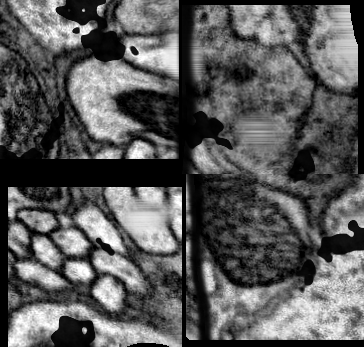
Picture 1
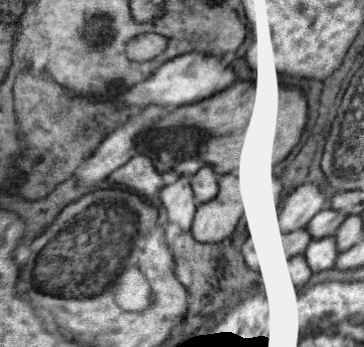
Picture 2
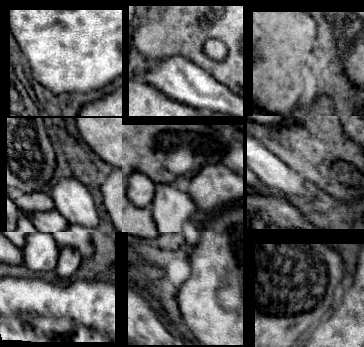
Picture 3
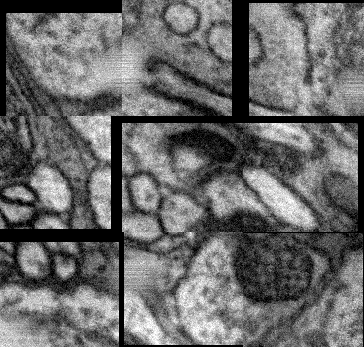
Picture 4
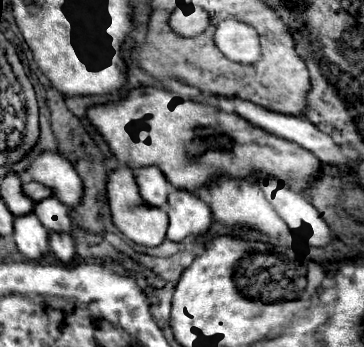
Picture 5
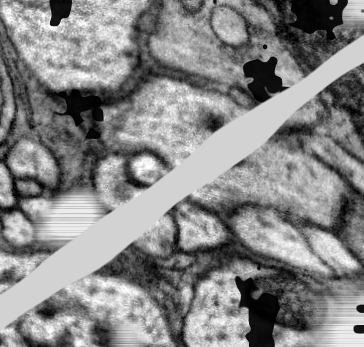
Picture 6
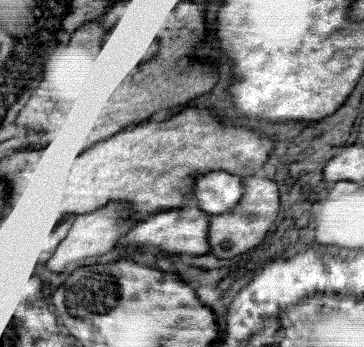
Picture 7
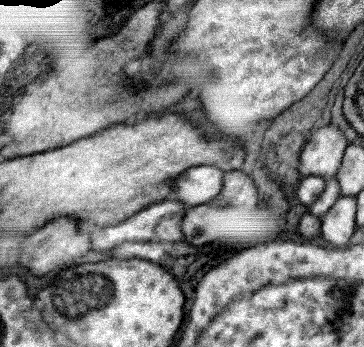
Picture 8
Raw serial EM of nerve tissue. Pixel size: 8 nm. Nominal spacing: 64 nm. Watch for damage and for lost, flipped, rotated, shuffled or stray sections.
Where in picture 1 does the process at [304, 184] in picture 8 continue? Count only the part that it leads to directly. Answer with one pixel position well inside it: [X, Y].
[41, 222]

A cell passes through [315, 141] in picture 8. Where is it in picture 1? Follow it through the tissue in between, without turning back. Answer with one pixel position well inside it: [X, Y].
[88, 217]

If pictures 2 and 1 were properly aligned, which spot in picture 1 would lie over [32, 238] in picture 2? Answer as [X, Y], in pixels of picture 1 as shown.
[315, 229]

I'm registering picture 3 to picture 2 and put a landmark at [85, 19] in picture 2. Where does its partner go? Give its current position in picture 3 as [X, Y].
[268, 31]

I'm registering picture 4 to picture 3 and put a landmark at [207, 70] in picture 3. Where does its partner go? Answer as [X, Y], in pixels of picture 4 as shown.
[185, 67]

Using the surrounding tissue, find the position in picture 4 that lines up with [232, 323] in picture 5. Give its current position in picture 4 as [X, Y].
[241, 322]

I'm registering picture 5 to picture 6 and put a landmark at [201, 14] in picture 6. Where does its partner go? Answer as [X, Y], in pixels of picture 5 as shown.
[205, 32]

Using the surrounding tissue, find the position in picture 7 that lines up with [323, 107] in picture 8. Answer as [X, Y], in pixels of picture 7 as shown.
[358, 118]

